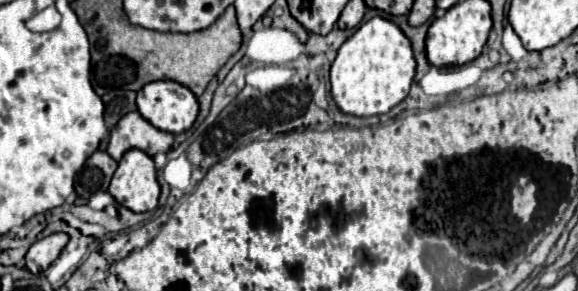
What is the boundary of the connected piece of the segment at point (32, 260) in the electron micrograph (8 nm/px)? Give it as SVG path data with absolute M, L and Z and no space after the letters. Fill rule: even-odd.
M50 234L38 242L34 242L26 254L24 268L32 274L42 274L62 252L62 248L68 244L68 234Z

